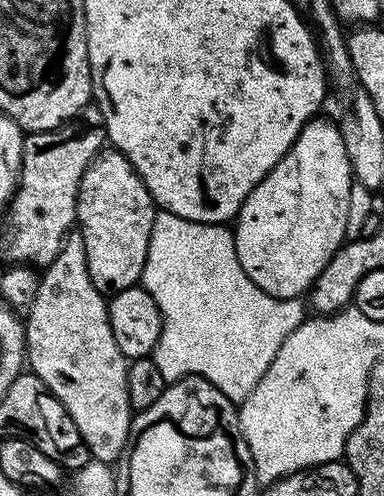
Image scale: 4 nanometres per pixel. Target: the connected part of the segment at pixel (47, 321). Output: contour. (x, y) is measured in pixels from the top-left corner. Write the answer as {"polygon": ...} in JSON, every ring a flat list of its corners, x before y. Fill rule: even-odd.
{"polygon":[[78,231,69,232,54,263,47,265,40,273,40,286,24,321,24,347,27,368,36,373,38,379,42,379,49,394,53,393,60,400,77,435,84,440,81,441,83,448,97,461,119,461,128,442,134,416,126,383,129,358,124,357,122,351,118,351,118,343,114,343,114,331,110,331,108,322,108,301,105,294,100,293,94,283,90,283,90,271,86,267,86,243]]}

